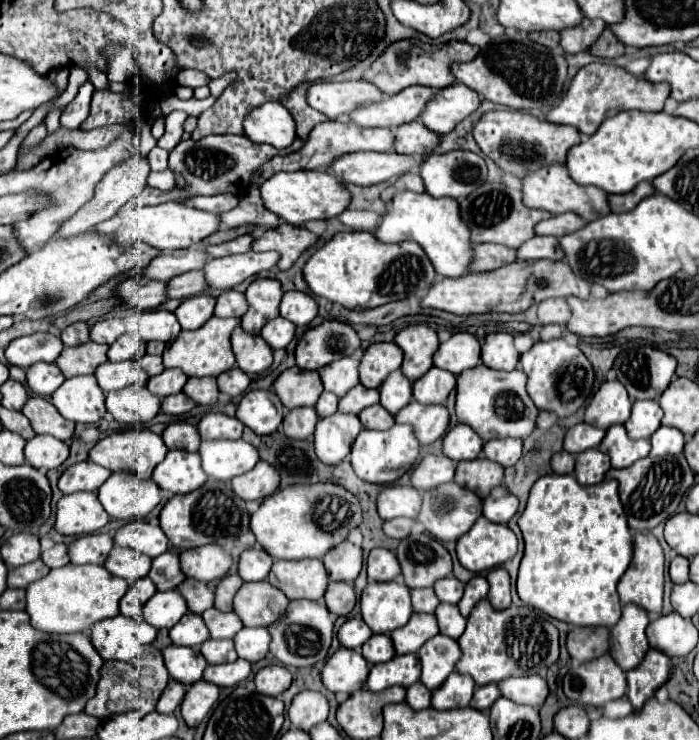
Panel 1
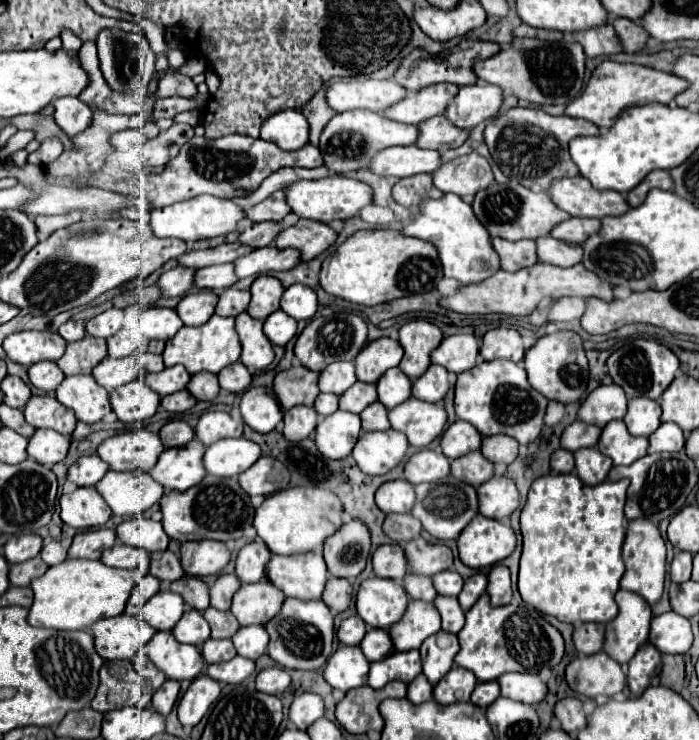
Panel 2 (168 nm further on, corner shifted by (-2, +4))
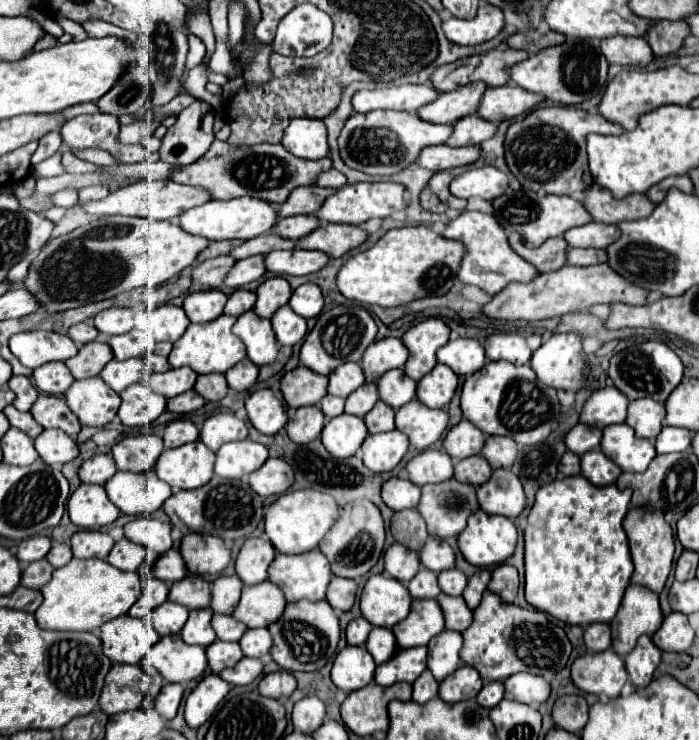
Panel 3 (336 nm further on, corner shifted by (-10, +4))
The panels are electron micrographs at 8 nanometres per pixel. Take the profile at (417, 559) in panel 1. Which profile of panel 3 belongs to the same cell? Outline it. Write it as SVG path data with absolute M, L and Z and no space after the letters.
M439 537L427 539L427 543L423 545L423 549L419 553L419 559L421 559L421 565L433 573L441 573L445 569L455 567L455 553L453 553L451 545Z

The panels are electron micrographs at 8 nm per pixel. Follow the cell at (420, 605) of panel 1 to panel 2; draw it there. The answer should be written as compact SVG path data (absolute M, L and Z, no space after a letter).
M407 573L405 575L405 583L403 583L407 595L411 599L421 599L421 601L433 601L437 597L437 591L431 583L431 577L423 577L423 575L413 575Z

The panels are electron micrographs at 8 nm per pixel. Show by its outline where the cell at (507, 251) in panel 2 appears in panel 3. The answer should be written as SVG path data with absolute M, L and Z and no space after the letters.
M511 233L509 245L517 255L521 255L527 263L531 263L539 273L559 269L565 263L565 255L567 255L567 243L563 237L547 239L541 247L529 249L523 245L519 233Z

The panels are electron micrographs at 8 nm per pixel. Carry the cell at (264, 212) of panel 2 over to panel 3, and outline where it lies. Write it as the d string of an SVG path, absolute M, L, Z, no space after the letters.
M313 185L293 189L291 195L287 197L287 201L277 209L277 215L291 217L291 215L315 213L321 207L323 199L331 193L335 193L335 189L321 189L321 187L313 187Z

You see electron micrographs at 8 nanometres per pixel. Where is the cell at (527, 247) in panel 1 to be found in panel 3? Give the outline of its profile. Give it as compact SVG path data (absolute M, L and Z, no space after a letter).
M575 247L567 249L569 265L597 265L605 261L607 261L605 249L575 249Z

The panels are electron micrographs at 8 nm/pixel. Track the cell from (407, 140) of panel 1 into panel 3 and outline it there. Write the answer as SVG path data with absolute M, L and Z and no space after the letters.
M477 115L461 117L453 123L453 133L445 145L449 147L465 147L465 145L479 145L493 137L497 125L489 123Z

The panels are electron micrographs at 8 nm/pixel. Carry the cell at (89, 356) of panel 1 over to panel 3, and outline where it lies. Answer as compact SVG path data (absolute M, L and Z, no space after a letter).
M91 341L79 347L79 353L65 361L75 379L87 379L101 373L101 369L113 359L113 351L107 343Z

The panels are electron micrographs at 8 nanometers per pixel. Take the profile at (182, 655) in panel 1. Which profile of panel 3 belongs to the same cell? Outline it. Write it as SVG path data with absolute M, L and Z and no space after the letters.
M179 635L161 637L147 653L147 661L169 683L199 679L207 669L205 649L199 645L187 645Z

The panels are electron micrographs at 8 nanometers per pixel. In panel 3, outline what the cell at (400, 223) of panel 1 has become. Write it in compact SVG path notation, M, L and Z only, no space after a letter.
M463 211L455 219L451 219L441 233L445 239L455 239L465 245L465 257L459 267L459 281L475 285L489 295L495 295L503 289L503 285L511 281L531 281L539 273L525 261L521 259L507 243L507 235L503 227L497 223L495 217L489 213L479 213L479 211Z

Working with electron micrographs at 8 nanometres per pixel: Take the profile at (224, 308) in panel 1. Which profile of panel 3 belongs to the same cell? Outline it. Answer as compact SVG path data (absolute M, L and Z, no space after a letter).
M237 289L229 297L229 301L225 305L225 313L227 315L233 315L233 317L239 317L247 309L253 309L253 305L255 305L255 293L253 291L247 291L247 289Z

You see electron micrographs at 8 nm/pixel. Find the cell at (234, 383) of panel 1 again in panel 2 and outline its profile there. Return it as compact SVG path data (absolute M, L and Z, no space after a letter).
M241 361L225 367L217 377L219 377L221 389L231 391L231 393L243 393L251 385L251 373Z

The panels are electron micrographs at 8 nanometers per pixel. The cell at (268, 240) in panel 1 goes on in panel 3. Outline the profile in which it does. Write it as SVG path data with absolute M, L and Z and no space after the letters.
M319 225L319 229L307 233L297 241L297 249L317 249L329 257L341 257L347 251L359 247L367 239L367 233L355 225Z

